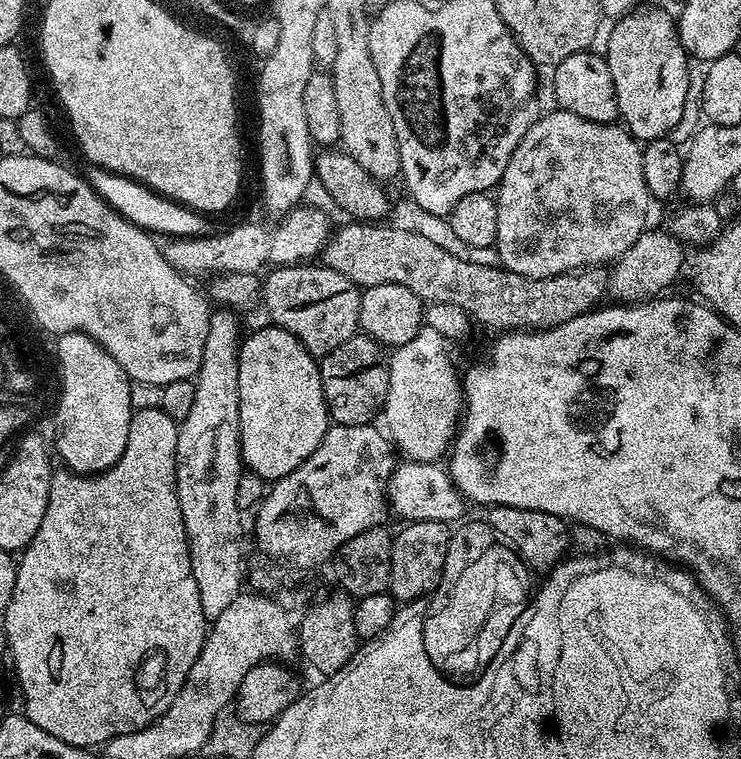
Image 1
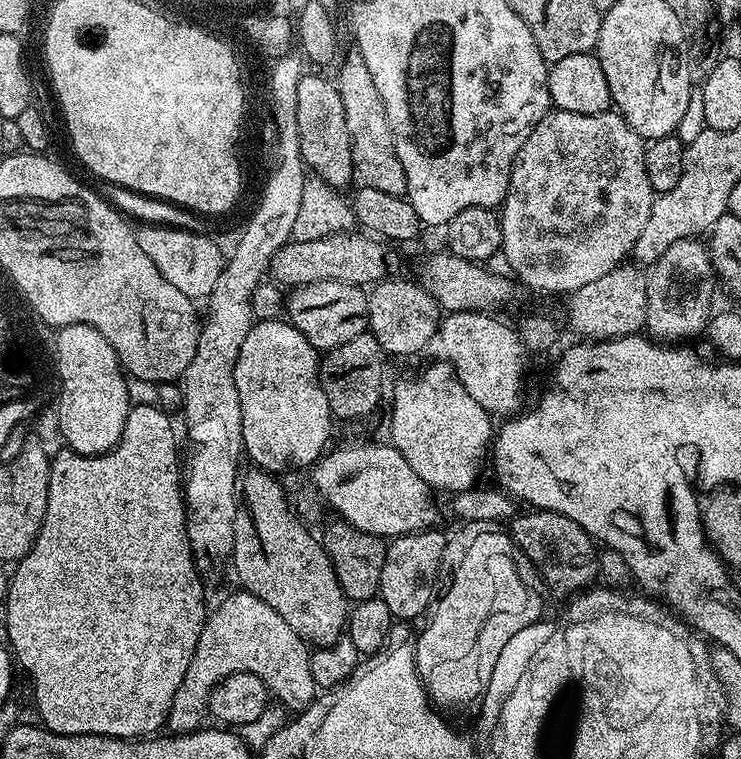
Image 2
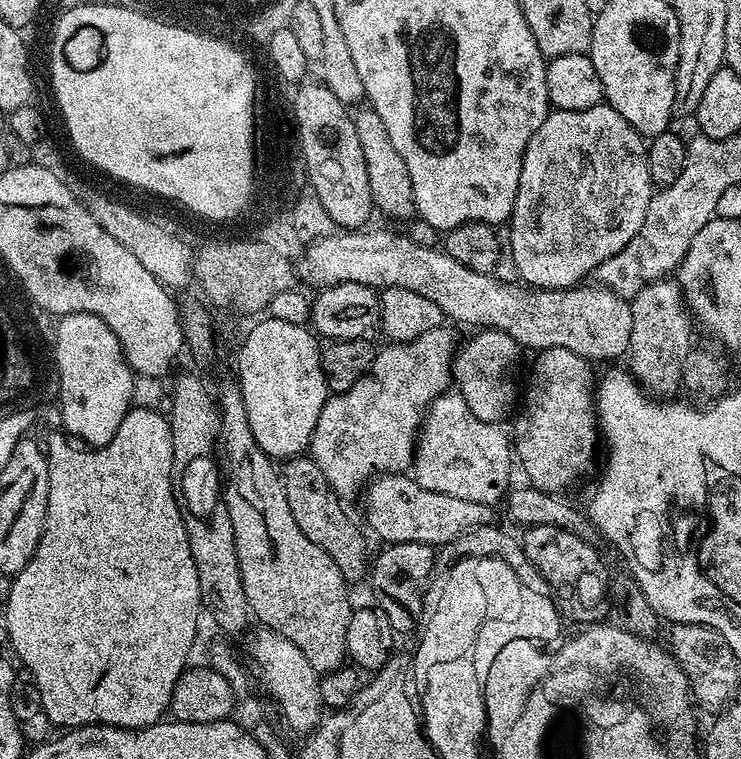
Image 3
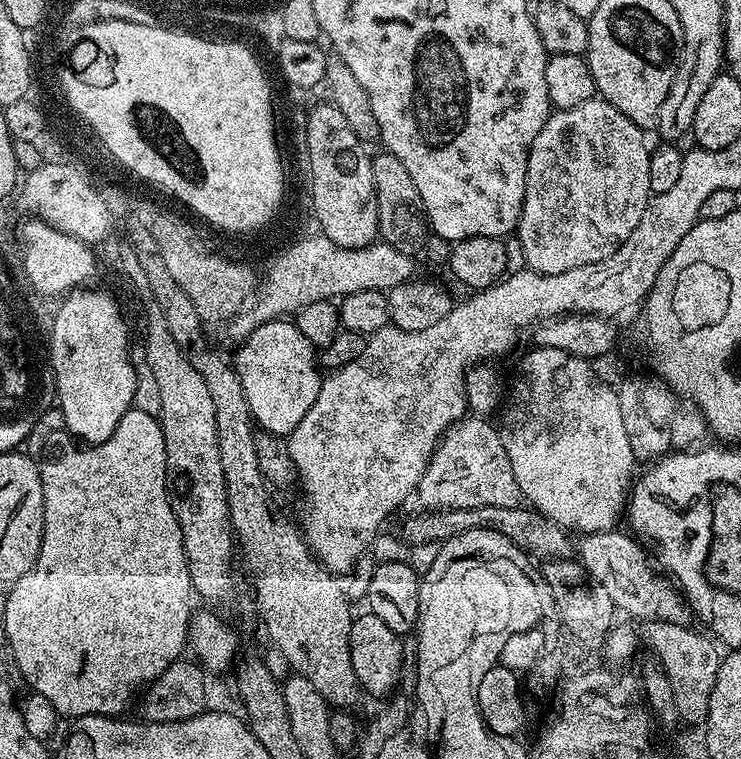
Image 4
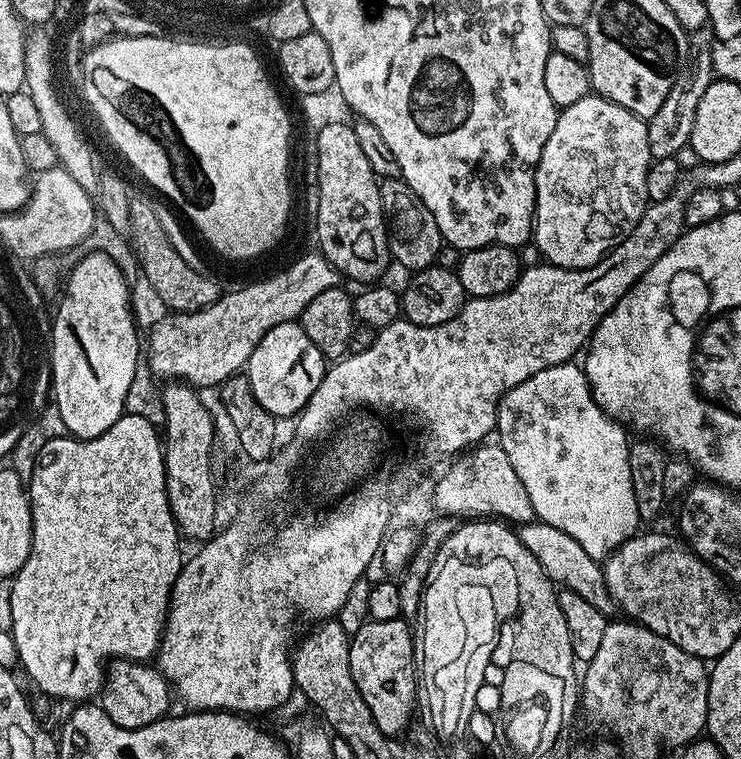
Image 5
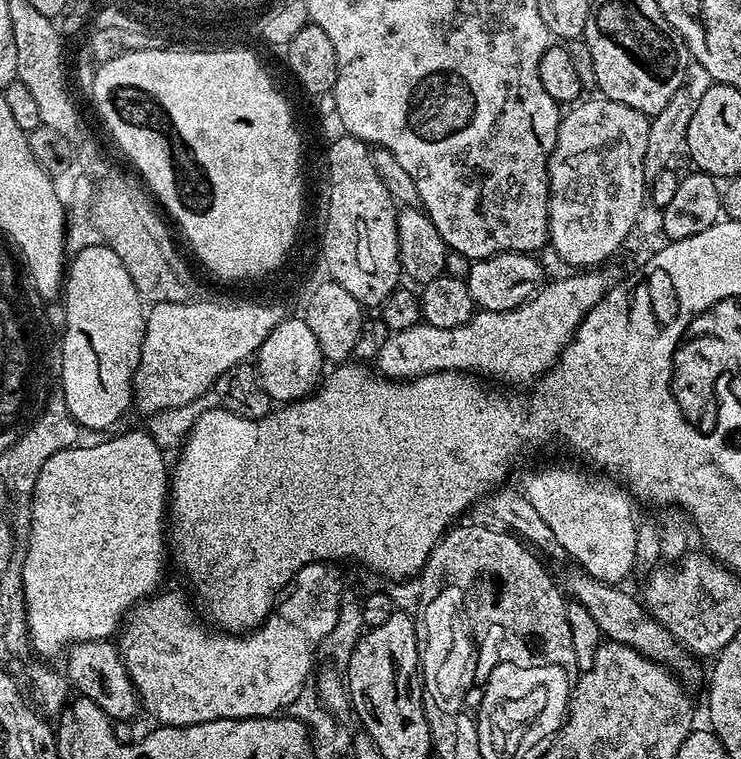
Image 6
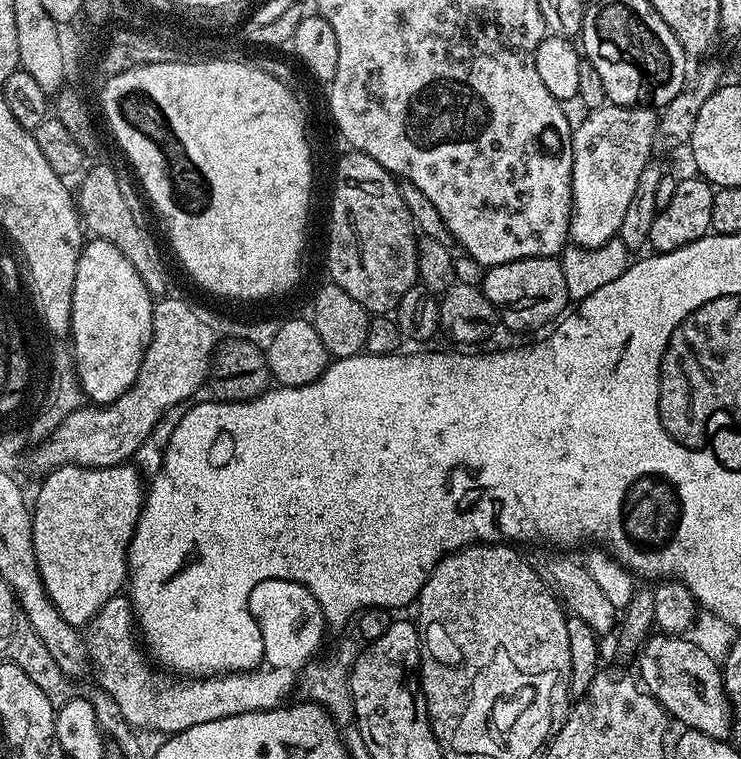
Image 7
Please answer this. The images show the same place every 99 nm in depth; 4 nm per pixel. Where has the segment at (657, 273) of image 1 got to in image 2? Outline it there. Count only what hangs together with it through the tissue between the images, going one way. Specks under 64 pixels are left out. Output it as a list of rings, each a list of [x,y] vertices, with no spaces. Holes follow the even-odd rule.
[[[625,262],[619,268],[610,270],[610,274],[605,274],[603,278],[582,286],[567,297],[569,326],[580,335],[577,337],[588,342],[637,335],[645,327],[646,280],[643,267]]]

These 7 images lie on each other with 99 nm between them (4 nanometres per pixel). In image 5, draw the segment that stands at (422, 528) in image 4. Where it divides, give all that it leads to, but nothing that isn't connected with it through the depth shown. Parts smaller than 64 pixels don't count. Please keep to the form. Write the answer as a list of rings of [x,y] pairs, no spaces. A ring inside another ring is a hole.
[[[533,518],[528,524],[519,525],[518,535],[522,546],[526,546],[526,550],[530,550],[534,558],[538,558],[538,566],[542,566],[542,570],[553,585],[581,595],[582,598],[586,598],[586,602],[590,602],[590,606],[598,606],[598,610],[602,613],[612,614],[617,611],[604,581],[603,567],[590,554],[586,554],[582,546],[574,538],[570,538],[564,530],[558,530],[555,526]]]

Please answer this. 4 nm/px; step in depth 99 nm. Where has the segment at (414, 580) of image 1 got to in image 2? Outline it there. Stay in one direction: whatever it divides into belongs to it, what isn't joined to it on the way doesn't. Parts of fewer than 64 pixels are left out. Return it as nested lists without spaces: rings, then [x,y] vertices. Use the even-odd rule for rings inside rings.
[[[426,528],[422,532],[411,532],[405,536],[397,536],[388,544],[386,562],[382,562],[382,582],[378,598],[386,602],[393,621],[419,621],[430,606],[432,593],[439,574],[443,550],[446,548],[448,536],[436,528]]]

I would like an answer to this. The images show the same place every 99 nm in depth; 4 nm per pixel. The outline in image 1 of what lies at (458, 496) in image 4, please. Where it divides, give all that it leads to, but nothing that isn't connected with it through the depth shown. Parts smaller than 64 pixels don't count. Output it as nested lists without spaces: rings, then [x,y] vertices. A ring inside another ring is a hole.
[[[421,326],[418,334],[395,349],[388,360],[388,393],[382,420],[388,423],[387,435],[393,445],[409,460],[431,464],[449,455],[462,419],[464,394],[462,376],[452,365],[449,341],[442,334]]]

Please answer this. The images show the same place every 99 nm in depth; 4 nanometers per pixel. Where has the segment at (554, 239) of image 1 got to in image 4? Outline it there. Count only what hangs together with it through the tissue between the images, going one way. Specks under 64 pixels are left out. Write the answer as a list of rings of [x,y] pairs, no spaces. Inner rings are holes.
[[[593,98],[582,102],[582,106],[573,108],[561,108],[553,111],[548,117],[548,121],[538,130],[538,138],[530,146],[528,155],[528,169],[526,170],[526,194],[522,202],[522,214],[520,215],[520,226],[518,237],[520,236],[520,252],[524,255],[524,260],[529,269],[542,274],[562,274],[566,270],[574,270],[578,266],[590,266],[594,262],[602,262],[602,258],[610,258],[630,234],[634,234],[634,226],[642,222],[642,214],[646,210],[650,197],[653,195],[650,190],[650,143],[646,137],[645,129],[640,128],[626,114],[622,114],[612,104],[608,104],[603,98]]]

